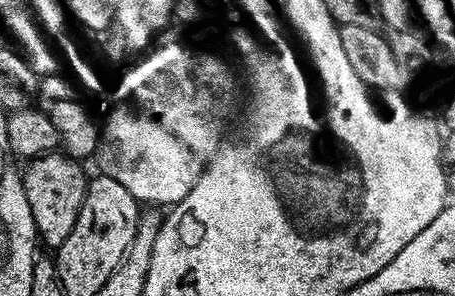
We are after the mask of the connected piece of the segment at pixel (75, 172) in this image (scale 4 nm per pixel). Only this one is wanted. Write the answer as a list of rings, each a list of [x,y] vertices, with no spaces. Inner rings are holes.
[[[64,152],[46,153],[44,157],[34,157],[23,169],[23,184],[27,207],[31,209],[31,219],[37,229],[37,237],[45,240],[50,247],[56,247],[67,239],[77,218],[77,208],[85,198],[87,176],[81,170],[82,162]]]

